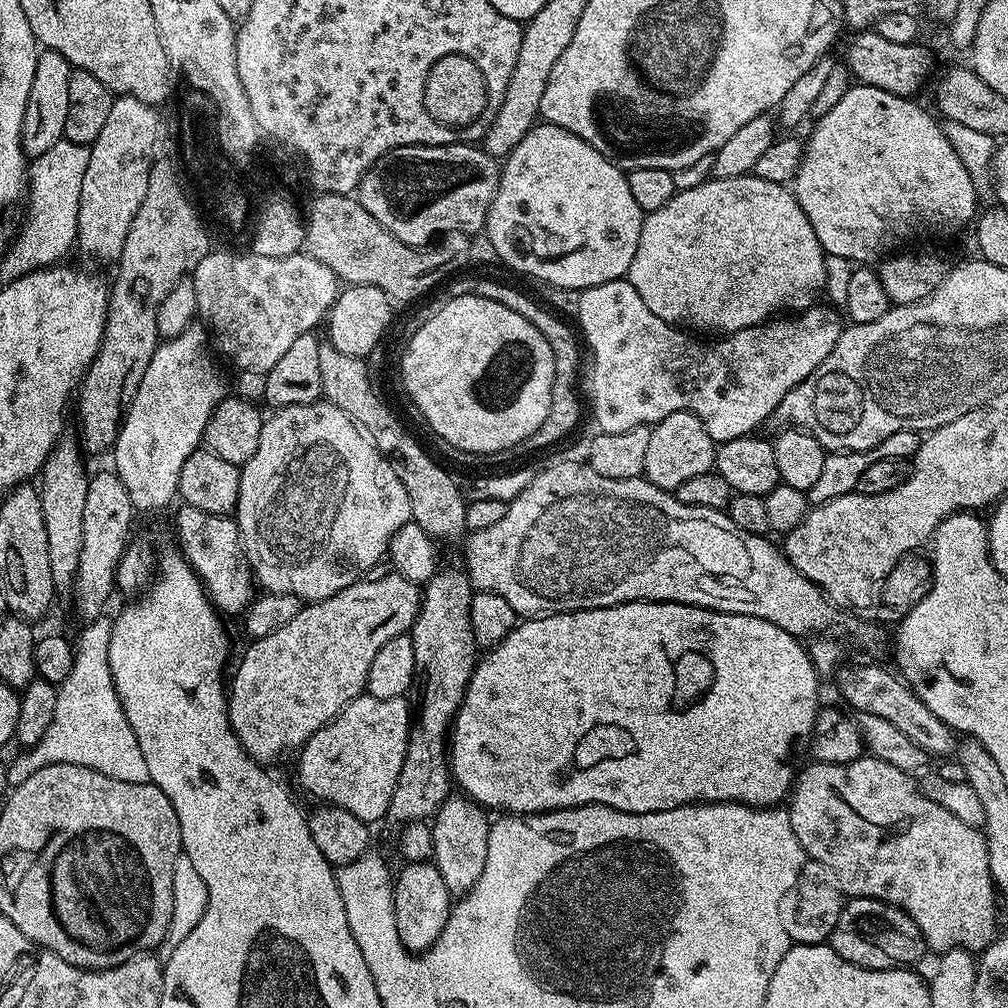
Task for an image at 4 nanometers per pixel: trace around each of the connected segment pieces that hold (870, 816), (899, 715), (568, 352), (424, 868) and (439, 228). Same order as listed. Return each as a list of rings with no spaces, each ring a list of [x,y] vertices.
[[[862,755],[854,762],[846,762],[845,764],[818,764],[809,763],[809,768],[804,768],[795,773],[794,783],[790,789],[790,801],[792,805],[787,805],[786,811],[790,818],[790,826],[794,826],[794,834],[798,838],[798,842],[802,846],[805,857],[808,860],[820,860],[826,866],[830,866],[835,877],[838,878],[838,886],[841,887],[845,897],[870,898],[871,900],[881,900],[887,904],[893,904],[896,908],[901,908],[906,914],[910,914],[910,918],[914,918],[914,922],[918,926],[918,930],[922,934],[925,945],[929,949],[932,948],[936,954],[943,954],[952,948],[964,948],[967,952],[979,954],[984,949],[992,945],[992,941],[998,935],[998,927],[996,928],[996,904],[998,905],[998,893],[996,884],[992,881],[990,874],[990,862],[988,861],[988,847],[986,846],[986,838],[981,829],[974,826],[966,826],[966,822],[962,822],[962,818],[954,818],[954,814],[950,814],[950,810],[938,806],[938,802],[934,802],[929,796],[918,787],[911,775],[902,770],[898,770],[895,766],[890,766],[890,762],[882,762],[878,758],[870,755]]]
[[[856,664],[853,668],[841,667],[839,676],[840,696],[849,709],[856,708],[857,713],[874,714],[885,722],[891,722],[896,729],[902,730],[902,734],[906,734],[906,738],[910,738],[910,742],[922,746],[929,757],[948,758],[957,751],[958,740],[952,729],[946,727],[934,714],[930,714],[930,710],[926,710],[922,698],[915,696],[895,671],[887,672],[876,664]]]
[[[539,303],[535,304],[535,306],[532,307],[532,324],[534,325],[534,327],[536,327],[537,330],[540,331],[540,333],[543,334],[544,336],[552,336],[550,346],[552,347],[552,353],[554,354],[554,386],[552,387],[552,397],[550,398],[550,414],[546,414],[546,422],[542,422],[542,426],[538,426],[538,430],[534,430],[534,434],[530,434],[530,438],[526,438],[522,445],[523,451],[526,450],[528,452],[536,452],[539,450],[539,448],[548,448],[551,446],[551,444],[558,443],[559,440],[563,438],[563,436],[568,436],[571,434],[572,431],[575,430],[576,423],[578,423],[580,420],[580,396],[578,393],[576,393],[576,371],[578,371],[580,368],[581,345],[578,343],[578,340],[577,340],[578,345],[576,345],[576,340],[574,337],[571,336],[570,333],[568,333],[567,323],[565,323],[563,319],[560,319],[559,322],[557,322],[557,324],[552,324],[552,315],[553,313],[549,311],[547,307],[541,306]]]
[[[408,862],[405,868],[395,873],[392,897],[394,898],[394,918],[398,926],[398,936],[405,948],[413,954],[425,952],[442,934],[452,911],[454,897],[449,892],[442,874],[438,874],[435,863]]]
[[[461,142],[458,144],[411,144],[401,148],[391,148],[382,158],[378,158],[378,162],[374,162],[374,166],[370,166],[366,170],[364,177],[360,179],[354,198],[363,206],[366,214],[370,214],[383,228],[390,230],[390,234],[394,234],[394,238],[398,238],[398,242],[406,242],[406,246],[411,248],[422,248],[431,245],[433,241],[443,237],[445,234],[463,232],[465,236],[472,238],[475,237],[475,232],[478,232],[478,234],[484,232],[484,223],[488,217],[490,206],[494,202],[494,194],[498,190],[500,169],[501,165],[498,163],[497,157],[492,156],[489,152],[485,152],[483,147],[477,146],[472,142]]]

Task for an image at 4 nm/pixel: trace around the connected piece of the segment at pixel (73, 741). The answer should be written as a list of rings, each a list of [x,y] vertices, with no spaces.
[[[102,614],[83,625],[84,630],[79,638],[76,638],[74,647],[76,650],[74,670],[66,682],[57,687],[57,705],[54,708],[54,719],[50,727],[43,734],[38,743],[31,745],[27,750],[18,755],[8,764],[7,782],[11,789],[17,788],[30,778],[35,770],[40,770],[47,764],[74,764],[86,766],[88,769],[98,770],[100,774],[124,782],[149,781],[149,771],[146,758],[139,749],[138,738],[134,735],[133,727],[126,719],[122,710],[121,700],[117,696],[117,690],[113,682],[113,674],[109,666],[110,637],[113,634],[113,619]]]

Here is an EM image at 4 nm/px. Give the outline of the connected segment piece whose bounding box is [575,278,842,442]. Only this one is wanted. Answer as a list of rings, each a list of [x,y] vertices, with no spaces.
[[[626,278],[623,280],[611,280],[602,286],[585,288],[581,291],[580,298],[581,302],[579,303],[575,319],[580,322],[580,328],[584,331],[585,341],[583,340],[583,343],[586,348],[586,343],[588,343],[588,348],[592,351],[592,412],[596,415],[596,424],[598,426],[596,428],[601,433],[622,434],[626,431],[633,431],[635,427],[653,426],[676,411],[686,411],[696,415],[701,420],[702,425],[706,428],[706,433],[715,442],[753,435],[759,429],[756,427],[767,416],[771,417],[775,413],[777,406],[782,402],[782,398],[786,398],[786,394],[790,394],[790,390],[794,390],[794,386],[798,386],[798,382],[802,382],[810,373],[818,370],[818,366],[824,361],[826,354],[830,354],[830,350],[834,350],[834,342],[838,342],[842,331],[842,323],[840,324],[841,313],[835,307],[820,308],[821,306],[813,306],[803,309],[799,314],[785,315],[788,316],[785,320],[772,318],[763,324],[755,324],[752,328],[743,328],[737,332],[729,332],[723,338],[713,339],[716,340],[713,344],[703,344],[702,341],[695,340],[695,338],[700,338],[689,334],[685,329],[674,324],[668,324],[662,318],[650,314],[650,309],[646,307],[646,302],[642,302],[638,290],[634,290],[634,286]]]

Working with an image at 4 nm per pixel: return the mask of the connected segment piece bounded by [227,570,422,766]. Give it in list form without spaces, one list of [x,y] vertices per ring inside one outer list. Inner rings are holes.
[[[395,570],[387,571],[382,573],[381,576],[369,574],[364,579],[346,586],[346,590],[338,590],[338,594],[334,594],[325,600],[305,603],[303,610],[298,614],[294,614],[293,620],[286,622],[286,626],[274,630],[274,634],[266,634],[261,640],[251,641],[250,646],[252,648],[245,650],[244,657],[241,658],[240,665],[236,668],[236,673],[230,676],[230,687],[227,689],[228,717],[238,742],[242,742],[246,754],[250,754],[250,758],[255,760],[257,764],[272,766],[272,763],[283,752],[288,752],[291,748],[293,750],[303,748],[306,741],[315,732],[322,730],[322,726],[329,724],[344,707],[350,702],[354,702],[354,698],[365,695],[366,674],[370,674],[370,662],[374,662],[374,654],[378,654],[378,650],[382,650],[382,646],[386,646],[386,642],[390,642],[390,638],[398,638],[411,629],[420,609],[421,589],[418,587],[417,581],[406,579],[401,572]]]

